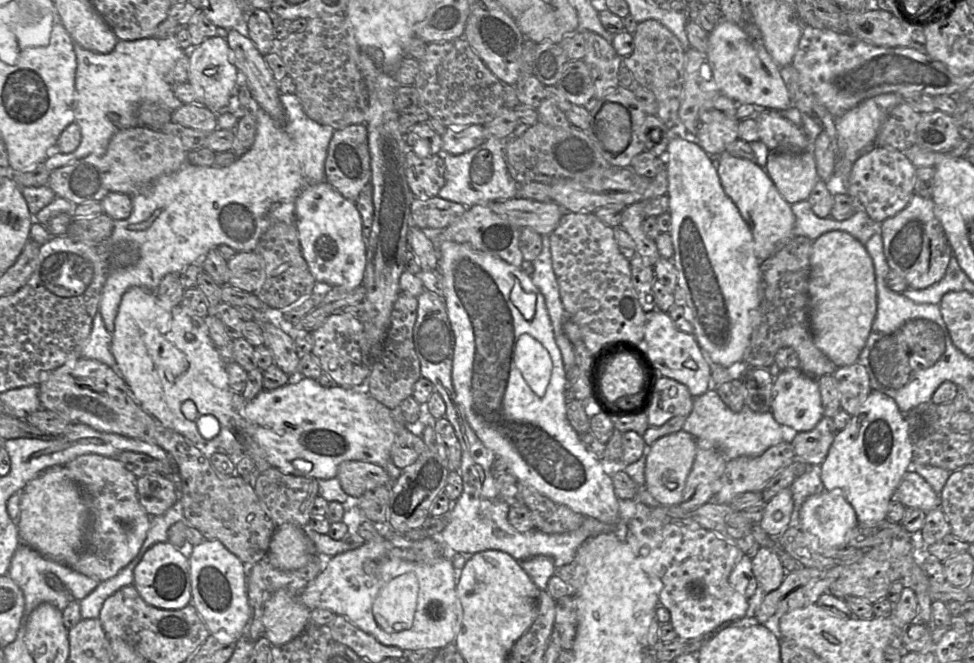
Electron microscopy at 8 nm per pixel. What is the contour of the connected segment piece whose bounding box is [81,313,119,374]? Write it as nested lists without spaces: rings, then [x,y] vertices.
[[[98,313],[91,320],[91,330],[82,347],[81,357],[100,361],[119,374],[110,352],[111,333],[105,328]]]

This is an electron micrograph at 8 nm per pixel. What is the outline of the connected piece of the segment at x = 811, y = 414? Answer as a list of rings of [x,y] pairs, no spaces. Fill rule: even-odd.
[[[796,368],[780,371],[773,381],[770,411],[778,424],[791,427],[796,432],[814,429],[824,416],[817,379]]]

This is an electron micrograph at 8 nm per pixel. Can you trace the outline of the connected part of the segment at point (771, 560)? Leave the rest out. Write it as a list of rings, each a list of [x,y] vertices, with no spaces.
[[[761,547],[752,558],[752,571],[758,588],[767,595],[777,589],[786,576],[779,556],[771,549]]]

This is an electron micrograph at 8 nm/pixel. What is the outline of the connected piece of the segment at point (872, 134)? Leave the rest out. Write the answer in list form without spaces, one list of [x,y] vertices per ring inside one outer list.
[[[896,93],[880,94],[860,102],[844,114],[835,117],[836,129],[836,163],[833,176],[827,184],[832,195],[836,193],[847,194],[848,180],[853,163],[864,153],[866,146],[874,144],[874,140],[881,124],[888,116],[890,110],[904,101],[903,96]]]

